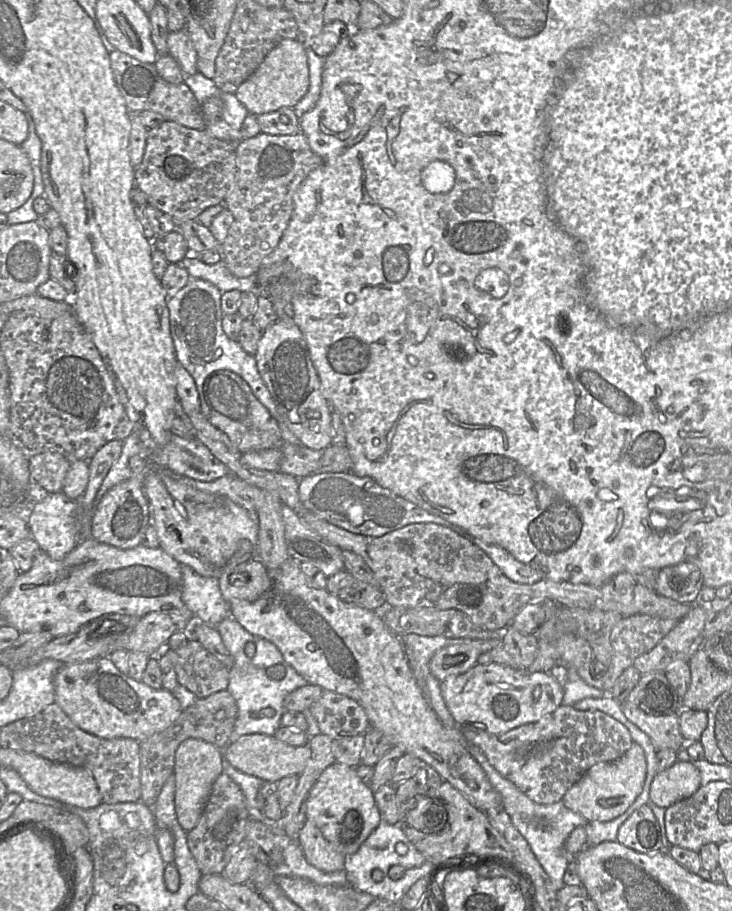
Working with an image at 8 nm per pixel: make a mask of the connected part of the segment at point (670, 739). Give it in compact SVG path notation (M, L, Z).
M627 701L620 704L626 718L650 738L657 752L663 749L680 752L686 746L680 732L678 713L655 716L645 713Z

